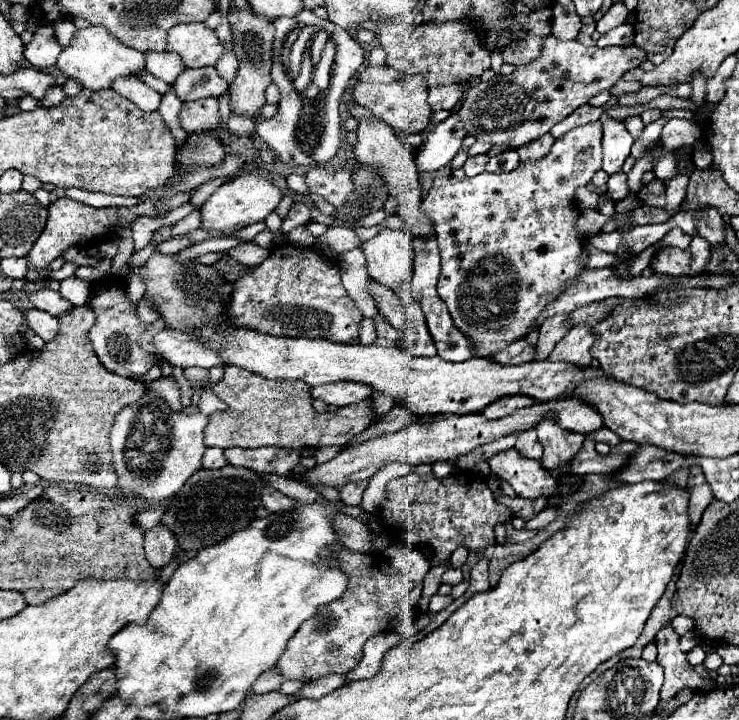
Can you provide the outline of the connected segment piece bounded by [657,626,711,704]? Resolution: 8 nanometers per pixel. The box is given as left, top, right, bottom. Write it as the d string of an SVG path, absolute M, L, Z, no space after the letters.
M665 626L657 634L657 662L665 670L665 682L661 688L661 704L671 700L687 684L695 684L695 690L709 690L711 680L695 674L693 666L687 662L687 656L679 650L679 636L671 626Z

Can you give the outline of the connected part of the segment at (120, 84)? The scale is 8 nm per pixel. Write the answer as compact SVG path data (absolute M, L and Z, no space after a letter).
M123 76L123 80L115 80L115 84L111 84L111 90L121 94L123 98L135 102L145 112L153 112L161 104L161 94L151 90L137 76Z

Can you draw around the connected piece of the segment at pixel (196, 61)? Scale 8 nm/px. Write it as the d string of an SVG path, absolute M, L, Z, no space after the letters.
M189 22L171 28L167 34L167 50L177 52L187 68L201 68L215 66L225 46L215 30L207 28L203 22Z

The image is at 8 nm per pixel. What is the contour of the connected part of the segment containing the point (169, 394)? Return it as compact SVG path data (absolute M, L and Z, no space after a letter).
M169 376L169 378L159 378L159 380L153 380L147 384L147 390L155 392L157 396L161 396L173 410L179 408L179 386L177 382Z

